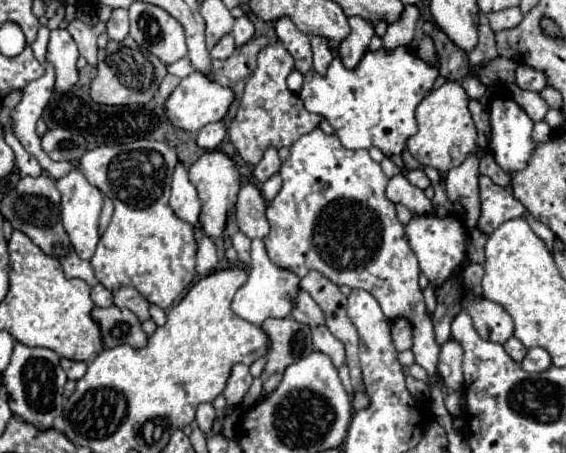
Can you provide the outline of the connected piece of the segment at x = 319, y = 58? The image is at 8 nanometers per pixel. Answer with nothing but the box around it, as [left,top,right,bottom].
[311,37,333,75]

